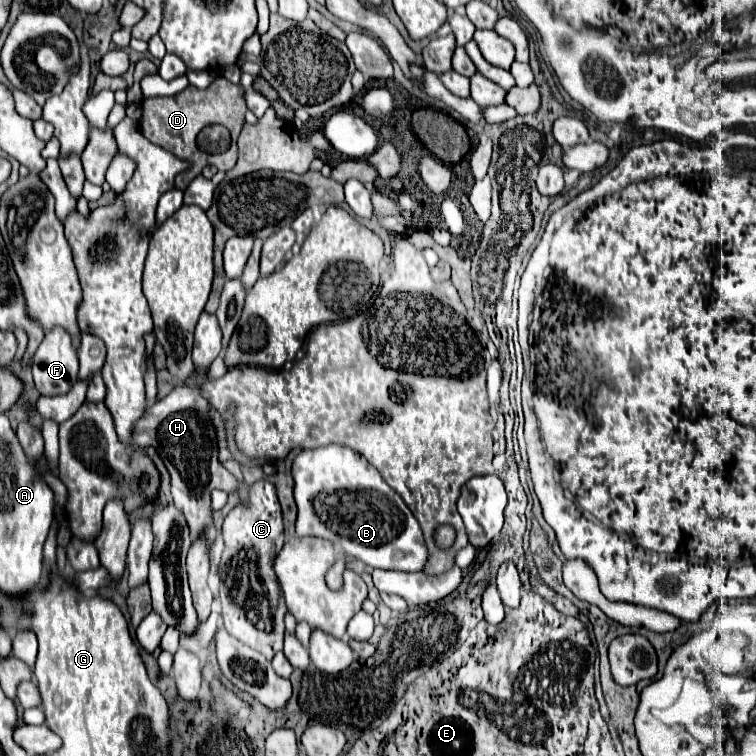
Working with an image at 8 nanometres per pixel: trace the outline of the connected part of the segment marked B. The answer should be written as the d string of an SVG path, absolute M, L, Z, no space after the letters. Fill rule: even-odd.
M330 444L302 450L292 464L294 500L298 506L296 534L320 536L334 542L344 554L372 568L422 572L428 566L428 548L418 520L380 476L376 468L348 446Z

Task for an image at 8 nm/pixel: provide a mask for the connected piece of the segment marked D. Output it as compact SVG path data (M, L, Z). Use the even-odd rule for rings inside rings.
M218 76L206 90L198 90L196 86L188 86L186 90L182 90L176 96L168 96L168 98L148 98L142 100L142 122L140 122L140 130L142 134L152 142L158 144L160 148L172 152L176 158L180 160L188 160L192 162L192 168L188 170L188 174L180 174L176 176L176 188L178 190L186 190L188 184L202 174L202 170L206 166L216 166L222 172L228 172L238 158L238 148L236 148L236 140L238 134L244 126L244 114L246 114L246 102L242 96L242 86L236 86L232 82L228 82L224 76ZM210 124L222 124L224 128L230 130L232 134L232 144L226 152L222 154L208 154L202 152L196 144L196 136L200 134L202 128L210 126Z

